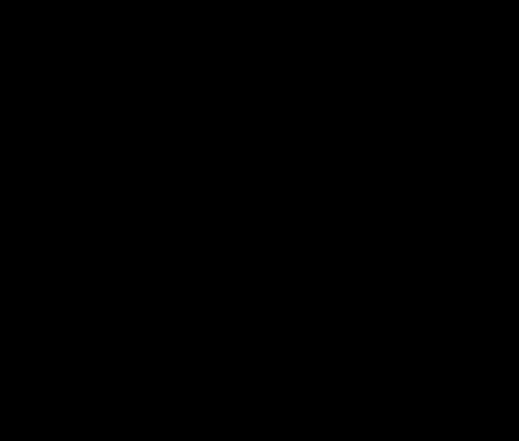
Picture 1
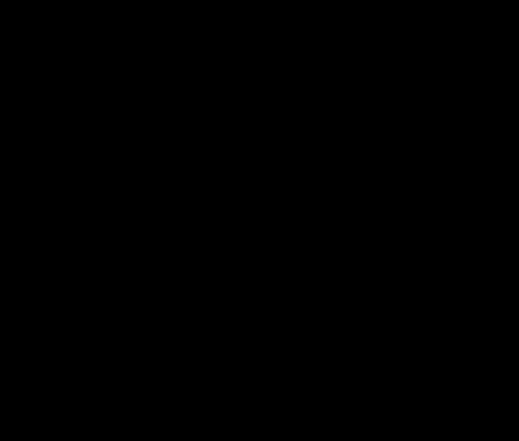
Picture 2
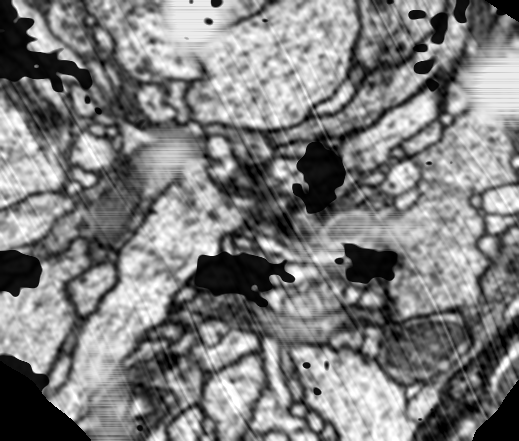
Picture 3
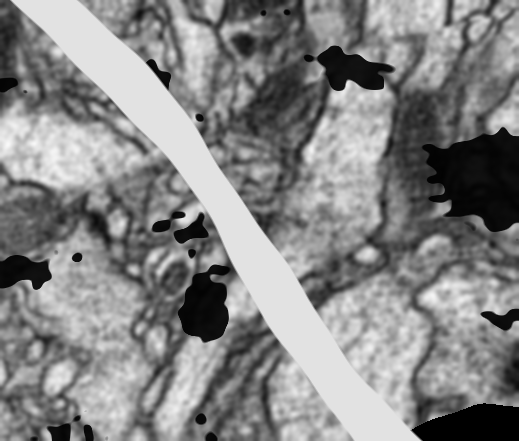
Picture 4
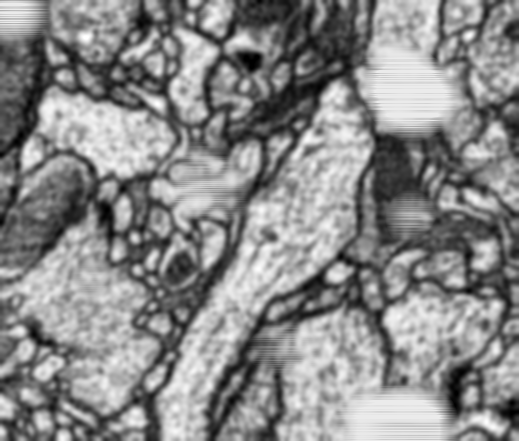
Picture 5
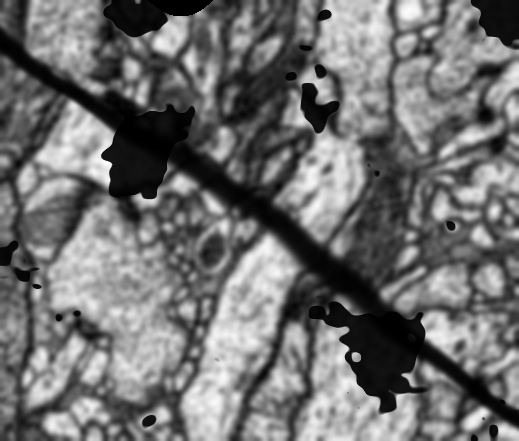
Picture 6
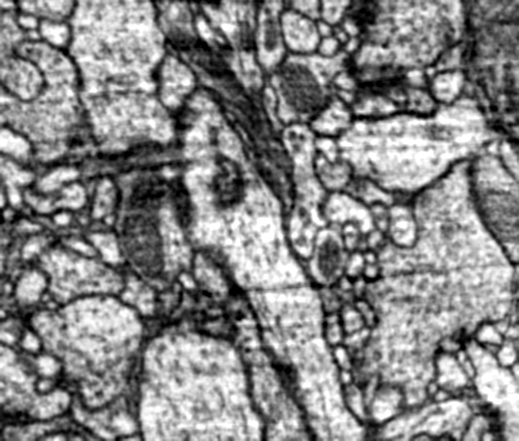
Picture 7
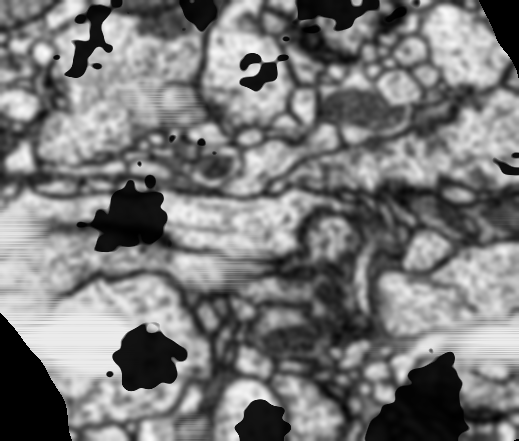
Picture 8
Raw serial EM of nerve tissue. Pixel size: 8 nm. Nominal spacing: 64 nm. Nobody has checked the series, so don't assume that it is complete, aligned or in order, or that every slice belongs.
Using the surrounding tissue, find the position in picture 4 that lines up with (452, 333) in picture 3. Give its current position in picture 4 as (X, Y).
(22, 241)

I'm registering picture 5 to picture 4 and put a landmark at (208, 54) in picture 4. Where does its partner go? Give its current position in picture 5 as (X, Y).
(211, 65)

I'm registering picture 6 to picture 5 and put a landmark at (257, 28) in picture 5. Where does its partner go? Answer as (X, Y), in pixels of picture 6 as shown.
(206, 33)

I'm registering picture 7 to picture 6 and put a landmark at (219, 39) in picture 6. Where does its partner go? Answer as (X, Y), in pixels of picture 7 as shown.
(256, 32)

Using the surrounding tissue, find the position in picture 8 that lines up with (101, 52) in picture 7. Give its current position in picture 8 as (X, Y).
(486, 298)

